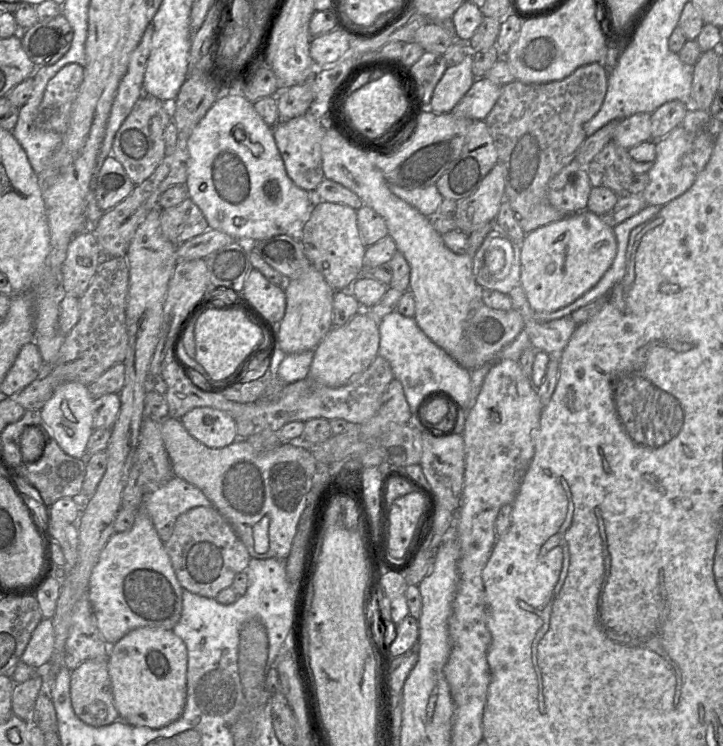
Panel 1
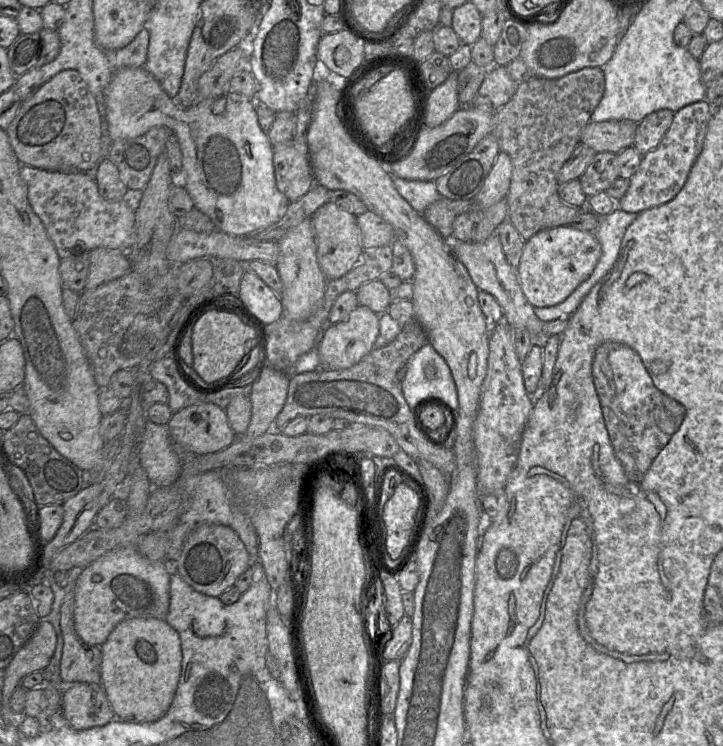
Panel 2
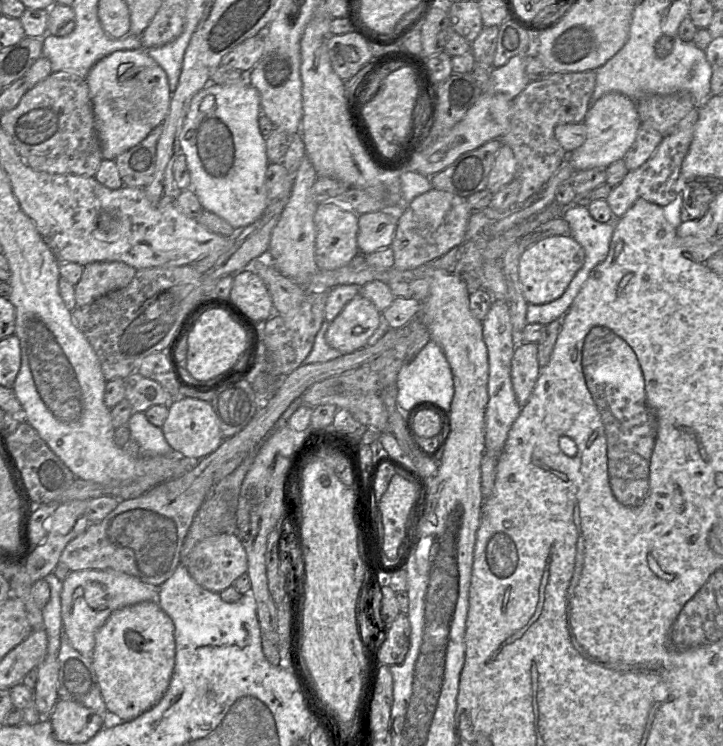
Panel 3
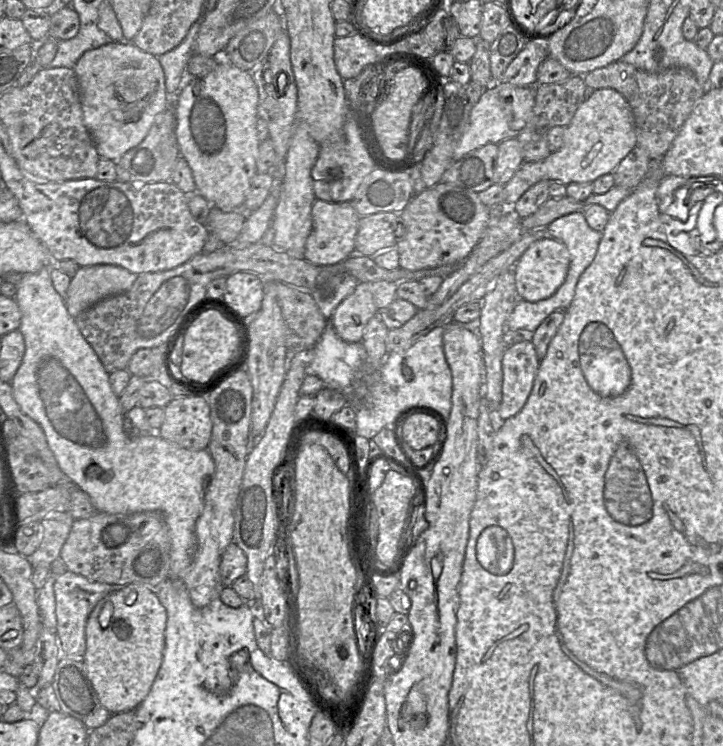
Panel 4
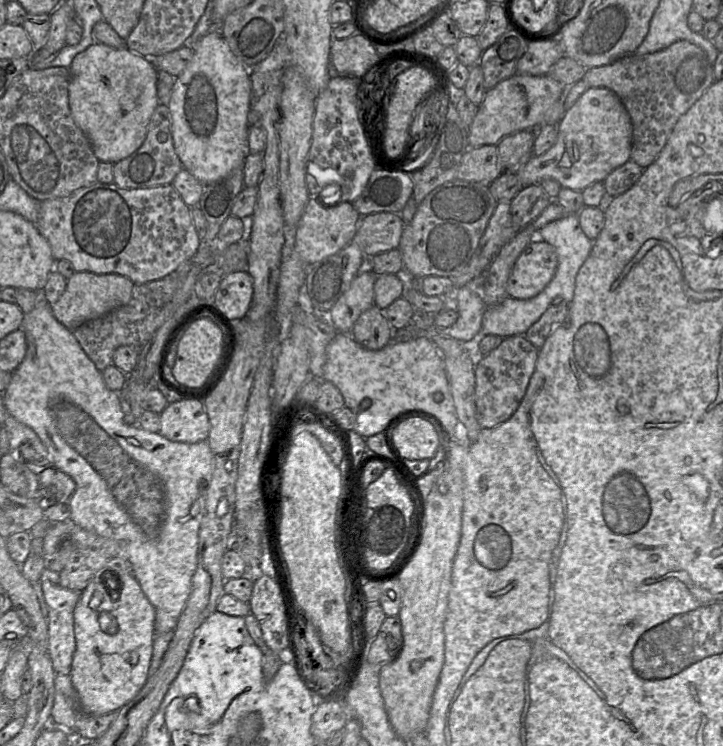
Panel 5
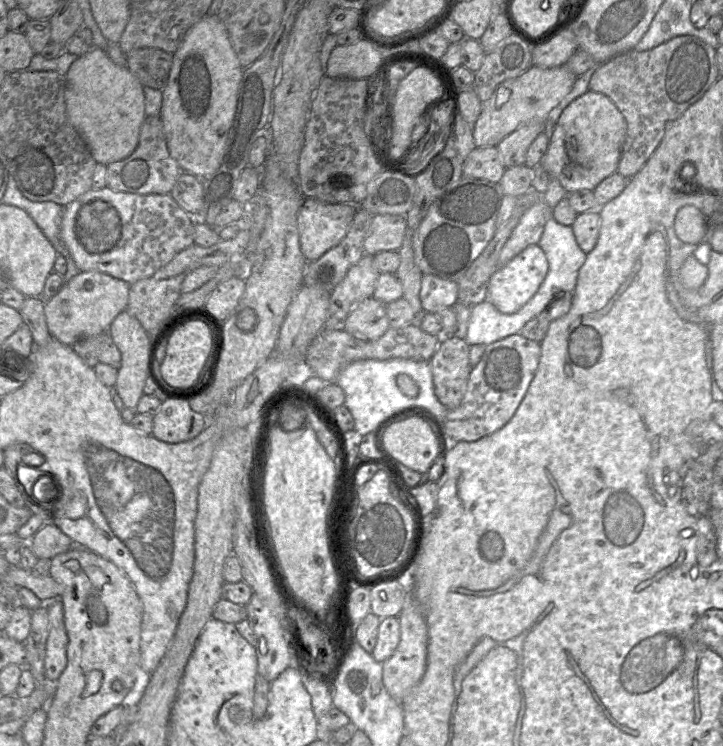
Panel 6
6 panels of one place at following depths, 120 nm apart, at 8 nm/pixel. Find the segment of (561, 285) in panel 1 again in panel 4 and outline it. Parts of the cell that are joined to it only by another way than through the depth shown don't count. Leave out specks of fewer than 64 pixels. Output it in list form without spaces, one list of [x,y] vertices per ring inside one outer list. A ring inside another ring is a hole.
[[[543,237],[534,242],[513,267],[515,285],[520,300],[537,302],[551,297],[564,283],[570,265],[567,247],[552,237]]]

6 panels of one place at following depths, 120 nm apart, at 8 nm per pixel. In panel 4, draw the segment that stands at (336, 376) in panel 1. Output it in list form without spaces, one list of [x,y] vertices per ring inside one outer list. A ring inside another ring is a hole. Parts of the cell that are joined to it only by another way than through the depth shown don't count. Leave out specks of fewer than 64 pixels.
[[[359,282],[354,292],[335,309],[330,324],[345,342],[361,342],[363,331],[371,318],[378,314],[370,283]]]

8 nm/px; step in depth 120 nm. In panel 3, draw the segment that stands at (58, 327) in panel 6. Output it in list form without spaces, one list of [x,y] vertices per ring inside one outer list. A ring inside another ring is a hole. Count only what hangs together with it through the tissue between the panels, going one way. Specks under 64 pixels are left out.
[[[121,261],[87,264],[83,268],[81,279],[74,286],[77,306],[91,304],[112,291],[125,288],[133,280],[136,271]]]

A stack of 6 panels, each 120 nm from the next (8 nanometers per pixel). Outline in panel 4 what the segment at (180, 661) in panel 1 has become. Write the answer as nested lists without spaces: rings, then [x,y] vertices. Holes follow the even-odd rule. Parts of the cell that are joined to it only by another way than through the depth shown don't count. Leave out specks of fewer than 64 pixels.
[[[143,584],[115,588],[90,613],[85,627],[83,662],[99,701],[111,715],[135,711],[149,694],[163,660],[166,623],[167,613],[156,591]]]

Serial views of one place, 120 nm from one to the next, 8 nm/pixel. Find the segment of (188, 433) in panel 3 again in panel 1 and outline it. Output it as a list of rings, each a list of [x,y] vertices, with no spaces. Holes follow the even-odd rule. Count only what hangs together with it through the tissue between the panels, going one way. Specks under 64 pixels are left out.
[[[197,407],[180,421],[191,436],[209,448],[224,448],[238,439],[236,421],[225,411]]]

